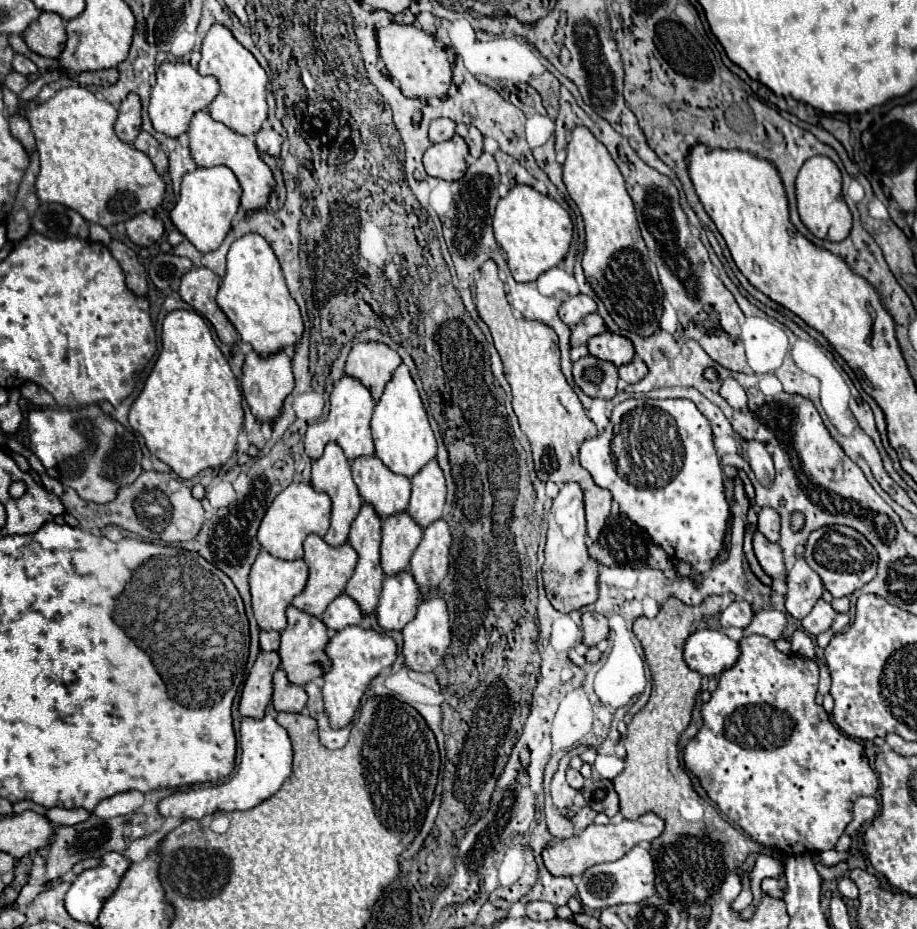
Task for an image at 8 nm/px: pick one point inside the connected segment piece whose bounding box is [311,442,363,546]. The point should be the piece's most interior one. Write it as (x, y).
(331, 474)

